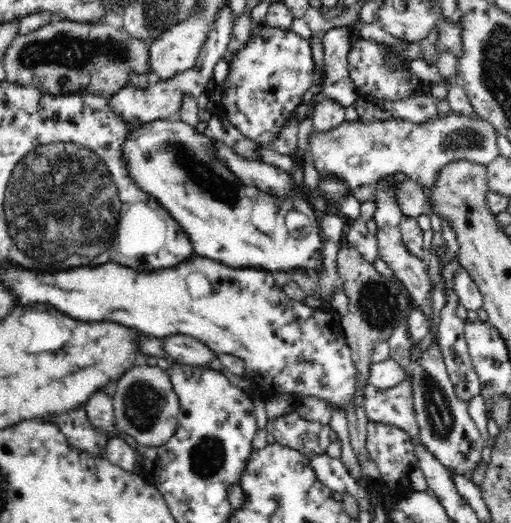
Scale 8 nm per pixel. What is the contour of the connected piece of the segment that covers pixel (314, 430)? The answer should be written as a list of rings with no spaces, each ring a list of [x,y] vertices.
[[[294,411],[279,418],[268,418],[266,428],[277,443],[298,450],[308,457],[325,454],[329,444],[338,441],[338,435],[329,423],[309,421]]]

